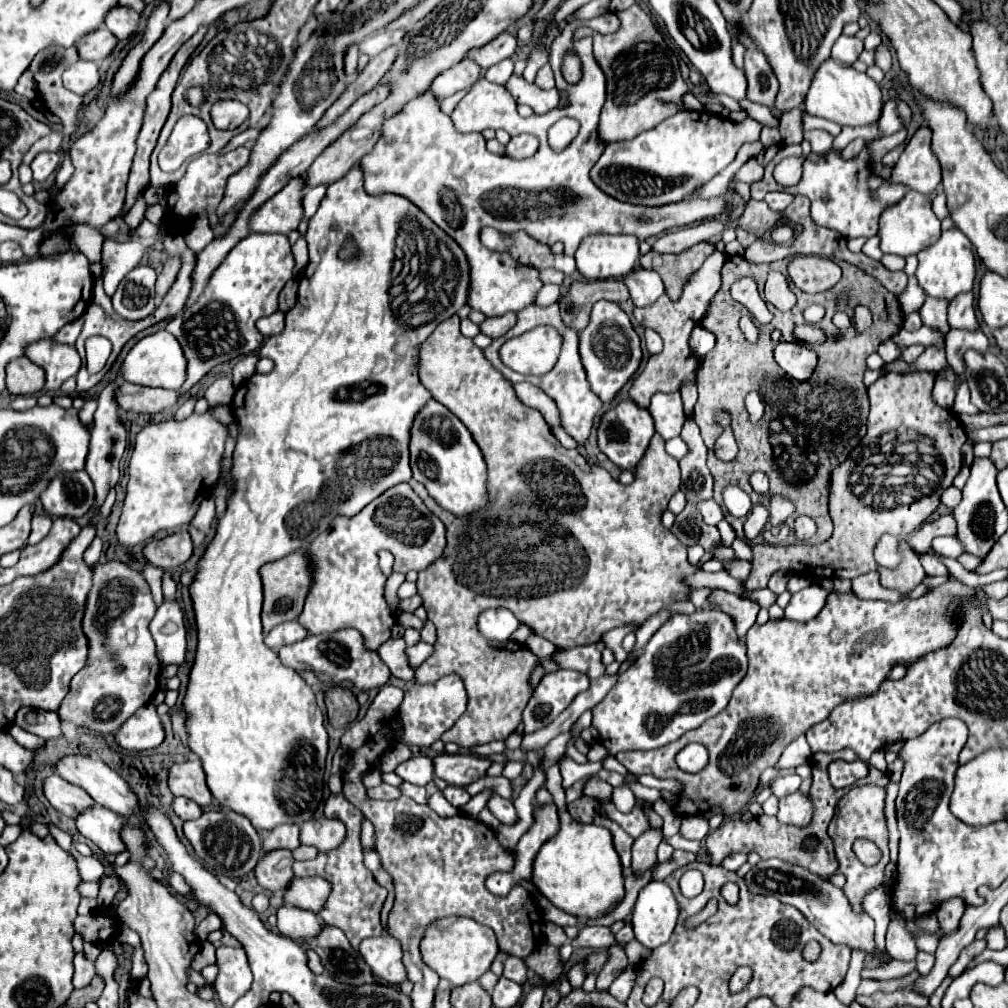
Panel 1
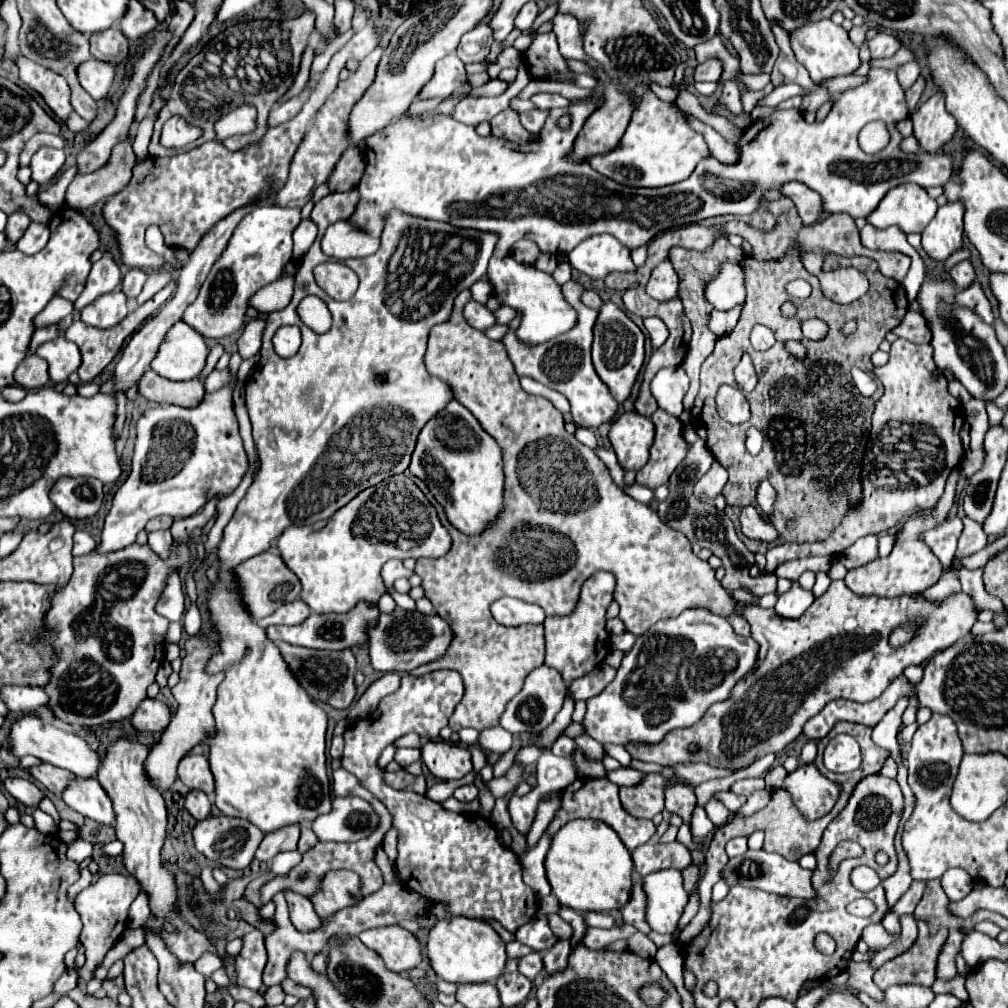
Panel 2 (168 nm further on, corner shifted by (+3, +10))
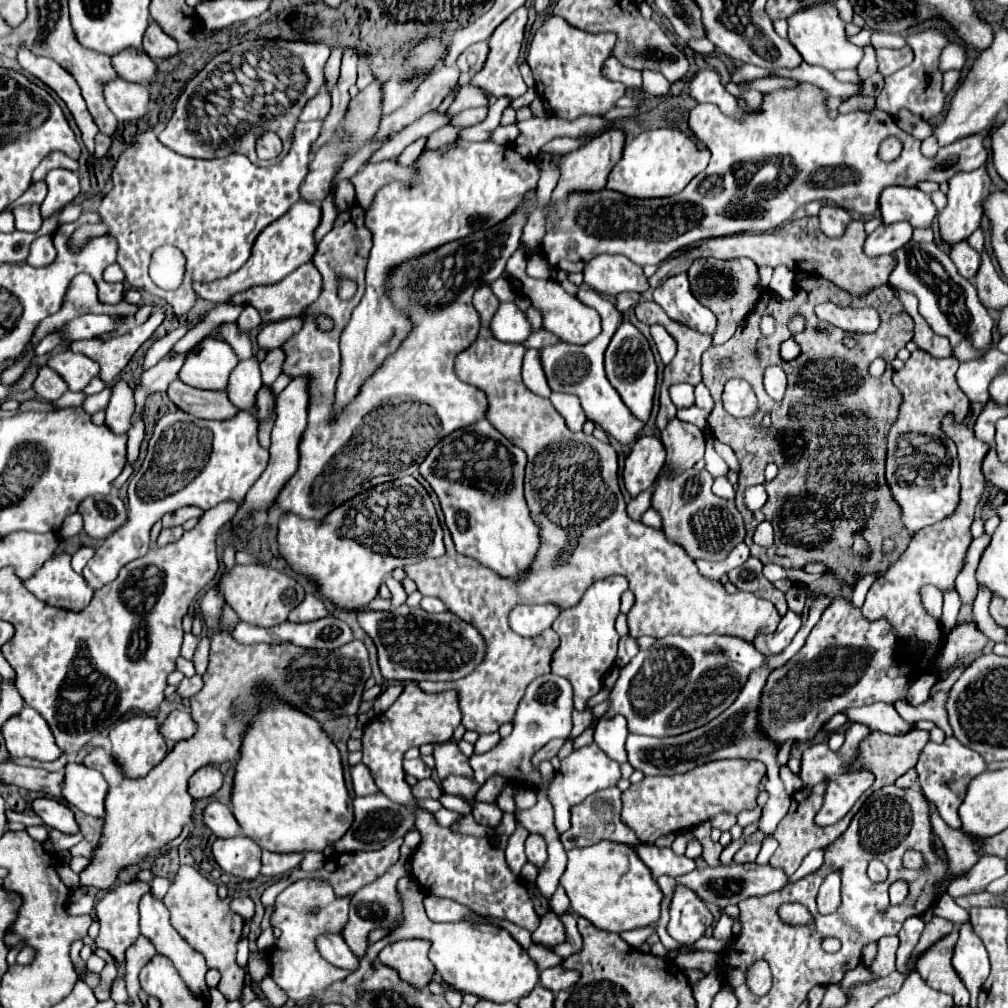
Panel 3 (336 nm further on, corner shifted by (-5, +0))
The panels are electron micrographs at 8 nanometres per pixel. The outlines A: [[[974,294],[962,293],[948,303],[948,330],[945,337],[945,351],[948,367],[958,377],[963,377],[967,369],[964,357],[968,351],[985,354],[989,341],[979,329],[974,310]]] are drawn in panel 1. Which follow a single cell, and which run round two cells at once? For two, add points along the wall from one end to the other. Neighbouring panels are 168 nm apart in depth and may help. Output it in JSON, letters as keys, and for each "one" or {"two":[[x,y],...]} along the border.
{"A":{"two":[[950,329],[957,328],[968,331],[978,329]]}}

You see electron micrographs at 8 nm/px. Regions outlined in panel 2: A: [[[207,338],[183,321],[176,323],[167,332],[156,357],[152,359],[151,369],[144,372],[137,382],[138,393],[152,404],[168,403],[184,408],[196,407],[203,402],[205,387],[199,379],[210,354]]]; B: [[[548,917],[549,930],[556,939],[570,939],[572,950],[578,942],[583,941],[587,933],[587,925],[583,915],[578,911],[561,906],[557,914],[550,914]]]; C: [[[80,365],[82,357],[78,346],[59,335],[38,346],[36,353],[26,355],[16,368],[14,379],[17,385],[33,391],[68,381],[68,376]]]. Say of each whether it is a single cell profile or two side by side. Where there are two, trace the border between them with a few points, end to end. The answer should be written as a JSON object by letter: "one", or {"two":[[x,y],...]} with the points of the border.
{"A":{"two":[[150,369],[169,379],[198,379]]},"B":{"two":[[558,913],[570,925],[572,930],[570,938]]},"C":{"two":[[35,353],[46,362],[46,372],[51,383]]}}

